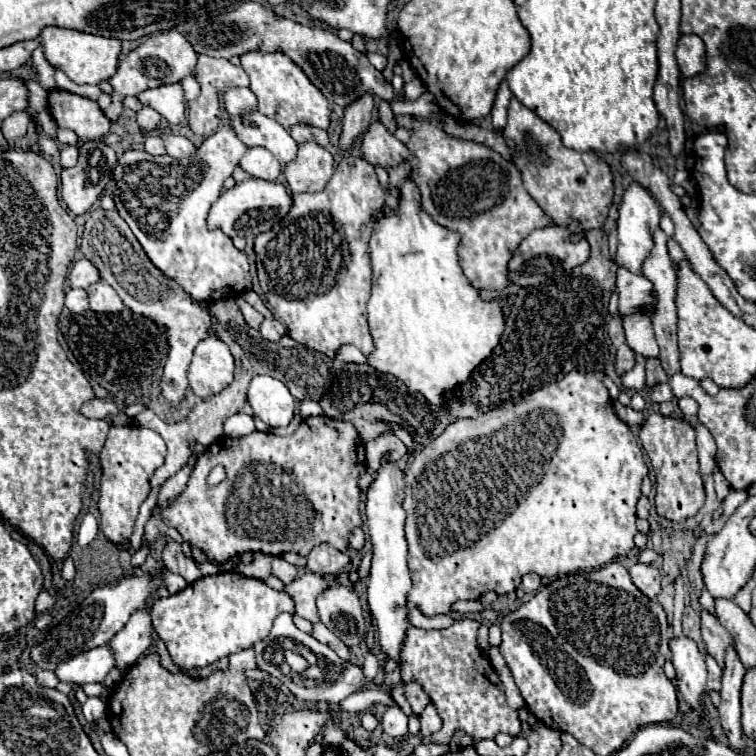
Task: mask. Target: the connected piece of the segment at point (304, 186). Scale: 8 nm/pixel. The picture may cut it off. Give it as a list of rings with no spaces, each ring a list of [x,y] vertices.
[[[316,143],[298,147],[298,157],[284,167],[286,183],[292,193],[322,191],[334,173],[334,159],[330,151]]]

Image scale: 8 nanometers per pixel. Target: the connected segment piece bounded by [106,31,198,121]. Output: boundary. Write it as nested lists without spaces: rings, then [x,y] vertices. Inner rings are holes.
[[[164,31],[164,33],[150,35],[140,47],[130,51],[120,61],[116,75],[110,77],[110,83],[112,83],[116,93],[112,95],[112,105],[106,109],[108,119],[110,121],[120,119],[120,115],[122,115],[122,97],[138,95],[140,91],[146,91],[146,89],[152,89],[152,87],[178,83],[184,77],[194,73],[196,61],[198,61],[198,53],[190,47],[190,41],[186,39],[184,33],[180,33],[180,31]]]

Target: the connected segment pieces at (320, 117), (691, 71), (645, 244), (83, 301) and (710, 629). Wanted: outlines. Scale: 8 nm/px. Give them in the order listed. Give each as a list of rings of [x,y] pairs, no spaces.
[[[244,53],[240,57],[244,71],[250,77],[250,89],[258,97],[258,111],[270,119],[276,119],[284,129],[292,125],[304,123],[320,129],[328,129],[330,125],[330,105],[328,99],[310,83],[304,71],[288,59],[284,53]]]
[[[680,35],[676,59],[684,77],[694,77],[702,73],[706,67],[704,41],[698,35]]]
[[[632,183],[626,189],[622,203],[620,203],[620,217],[618,217],[618,257],[616,257],[616,263],[620,267],[626,267],[628,271],[642,275],[642,263],[654,247],[652,235],[654,235],[654,229],[660,223],[660,215],[662,215],[660,205],[642,185]]]
[[[68,289],[66,293],[66,307],[72,313],[82,313],[88,311],[88,295],[84,289]]]
[[[702,611],[702,637],[706,643],[708,655],[712,655],[716,659],[716,663],[722,667],[726,647],[730,647],[734,643],[734,637],[708,611]]]

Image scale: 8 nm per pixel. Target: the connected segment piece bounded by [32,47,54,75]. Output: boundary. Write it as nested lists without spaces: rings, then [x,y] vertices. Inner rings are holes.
[[[38,47],[34,53],[32,53],[32,67],[42,75],[52,75],[52,67],[50,67],[50,63],[46,61],[46,57],[44,57],[44,53],[42,53],[42,49]]]

